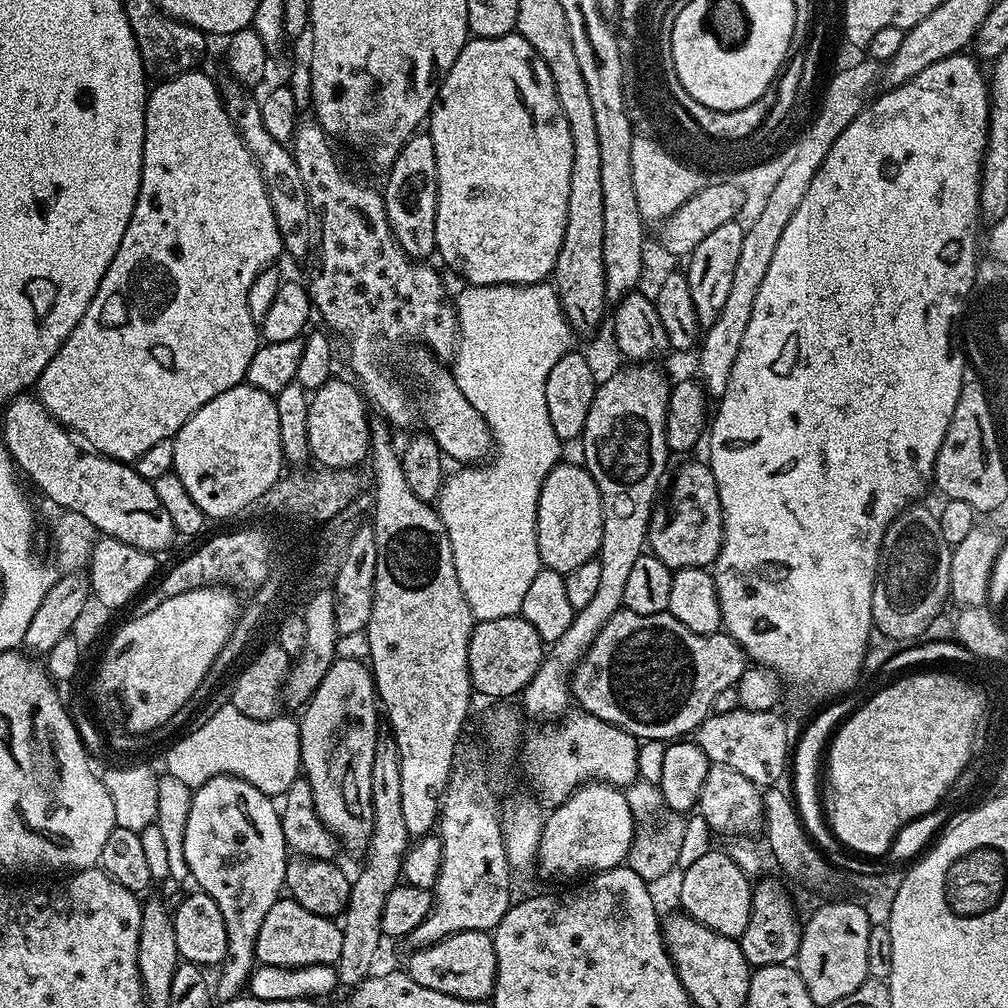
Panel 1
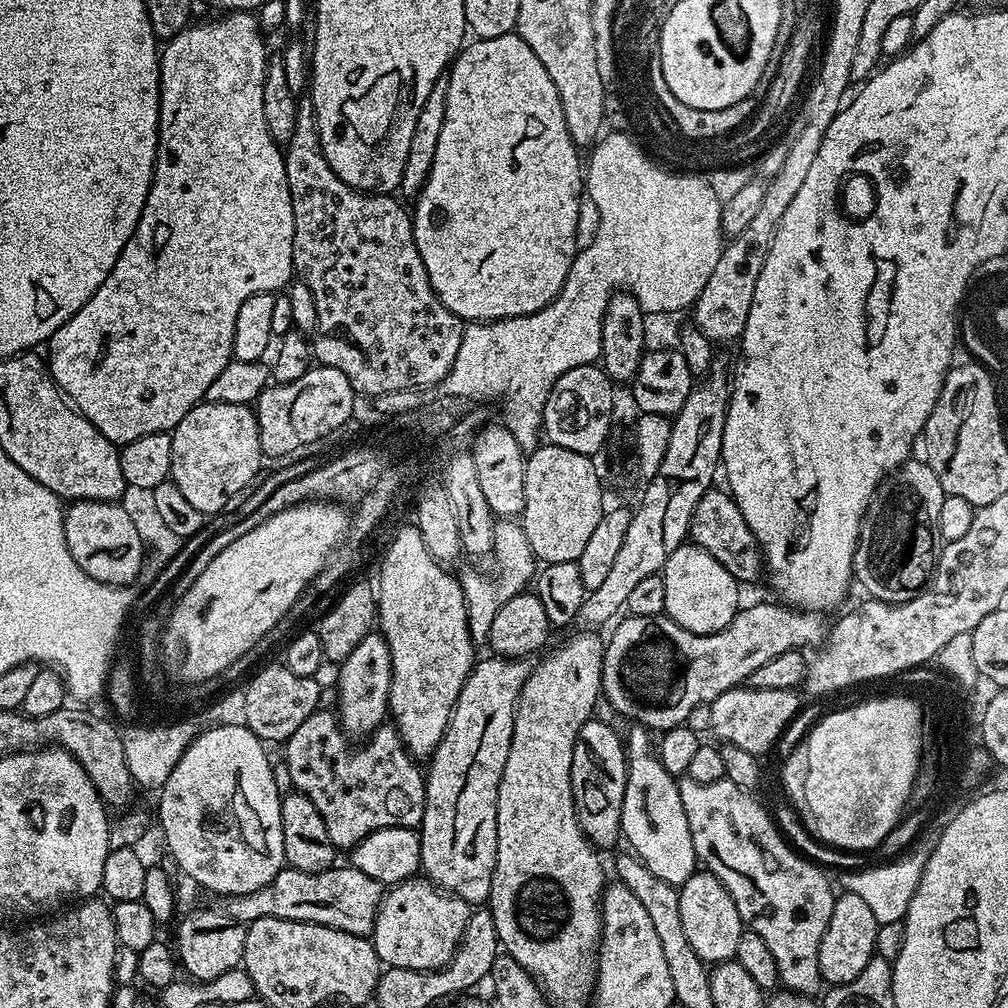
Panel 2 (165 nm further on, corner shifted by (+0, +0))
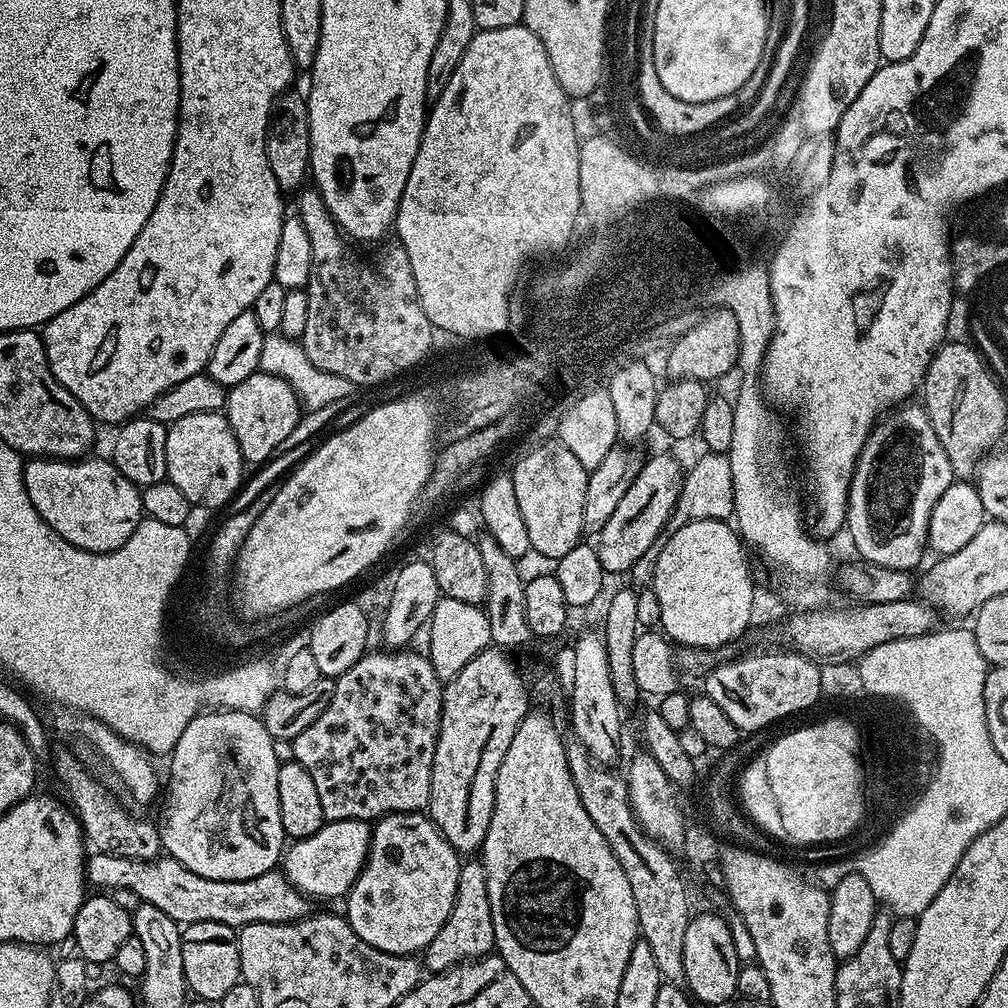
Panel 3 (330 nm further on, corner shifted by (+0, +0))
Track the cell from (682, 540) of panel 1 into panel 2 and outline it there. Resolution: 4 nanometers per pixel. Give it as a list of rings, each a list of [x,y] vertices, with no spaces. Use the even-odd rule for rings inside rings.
[[[713,486],[708,489],[706,494],[702,494],[702,498],[694,510],[688,527],[691,543],[697,544],[702,550],[706,550],[711,556],[718,558],[718,562],[722,562],[722,566],[726,566],[726,570],[730,570],[730,574],[738,582],[756,580],[759,576],[761,579],[760,543],[754,538],[750,526],[746,526],[746,518],[742,518],[742,510],[738,510],[731,495],[724,490],[719,492],[718,488]]]

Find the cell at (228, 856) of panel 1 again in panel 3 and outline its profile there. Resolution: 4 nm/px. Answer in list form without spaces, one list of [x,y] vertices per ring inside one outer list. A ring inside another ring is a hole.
[[[205,710],[196,716],[178,738],[174,750],[170,753],[172,769],[168,772],[168,805],[164,808],[164,821],[159,821],[160,842],[163,851],[174,857],[182,866],[194,870],[202,878],[215,880],[245,880],[258,878],[258,874],[273,871],[281,863],[282,853],[286,848],[286,837],[282,830],[282,814],[278,814],[278,770],[282,763],[281,757],[276,757],[277,741],[266,730],[259,715],[251,712],[233,712],[231,710]]]

